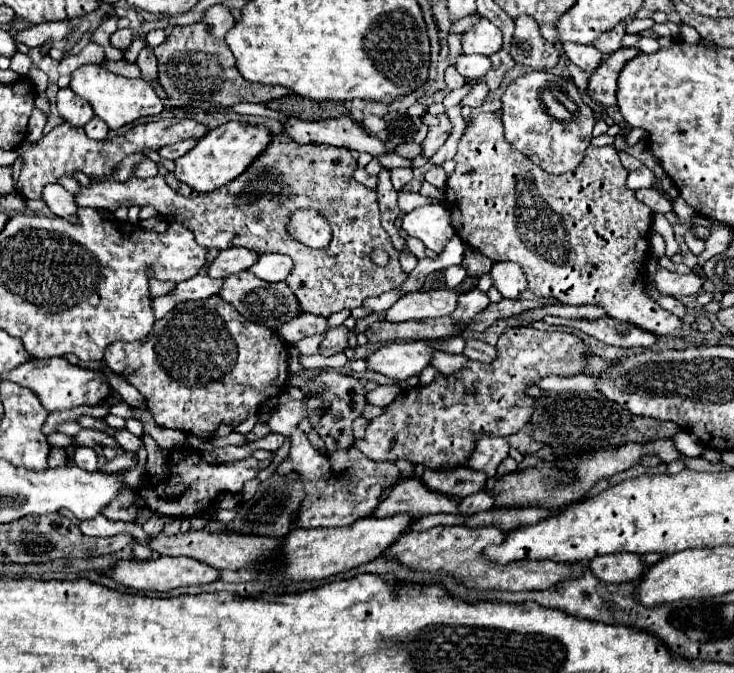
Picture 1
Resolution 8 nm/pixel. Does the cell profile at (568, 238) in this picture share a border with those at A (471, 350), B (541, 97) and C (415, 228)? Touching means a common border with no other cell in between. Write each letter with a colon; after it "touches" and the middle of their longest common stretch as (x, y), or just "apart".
A: apart
B: touches (532, 160)
C: touches (450, 217)

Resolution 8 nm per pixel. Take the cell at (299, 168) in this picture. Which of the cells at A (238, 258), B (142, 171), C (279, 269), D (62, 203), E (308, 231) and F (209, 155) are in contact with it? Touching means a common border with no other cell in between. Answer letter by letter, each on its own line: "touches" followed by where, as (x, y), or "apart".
A: touches (241, 247)
B: touches (144, 178)
C: touches (282, 254)
D: touches (74, 201)
E: touches (301, 242)
F: touches (241, 174)

